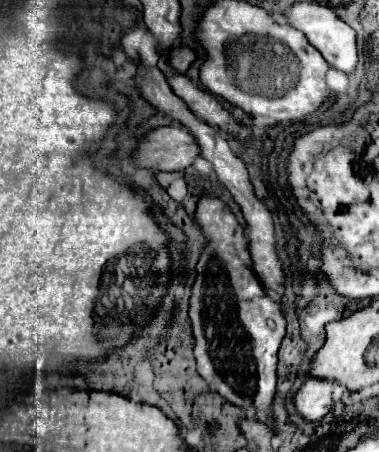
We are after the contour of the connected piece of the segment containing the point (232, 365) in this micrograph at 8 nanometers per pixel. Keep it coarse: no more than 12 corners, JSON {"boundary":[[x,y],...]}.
{"boundary":[[204,196],[188,308],[198,374],[272,424],[282,306]]}

